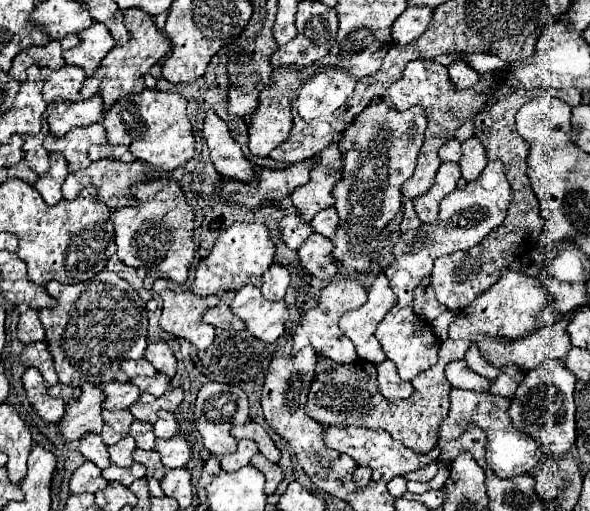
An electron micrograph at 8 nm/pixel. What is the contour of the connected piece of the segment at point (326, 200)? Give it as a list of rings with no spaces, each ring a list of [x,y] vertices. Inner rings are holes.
[[[335,140],[329,148],[315,156],[315,168],[311,168],[311,182],[295,188],[291,200],[305,222],[335,204],[333,188],[343,178],[343,150],[341,140]]]

